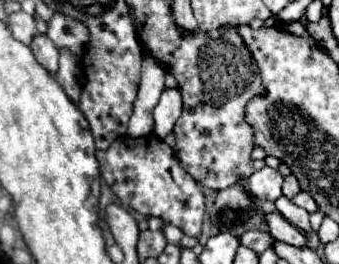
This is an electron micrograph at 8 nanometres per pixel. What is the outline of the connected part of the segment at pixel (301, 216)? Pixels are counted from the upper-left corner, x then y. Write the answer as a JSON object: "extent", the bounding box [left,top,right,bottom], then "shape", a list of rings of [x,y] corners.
{"extent":[275,197,311,233],"shape":[[[279,197],[279,199],[275,201],[275,205],[277,205],[277,211],[279,211],[279,213],[281,213],[281,215],[291,223],[291,225],[299,227],[299,229],[305,231],[305,233],[311,233],[309,213],[307,213],[305,209],[293,205],[291,199],[287,199],[287,197]]]}

